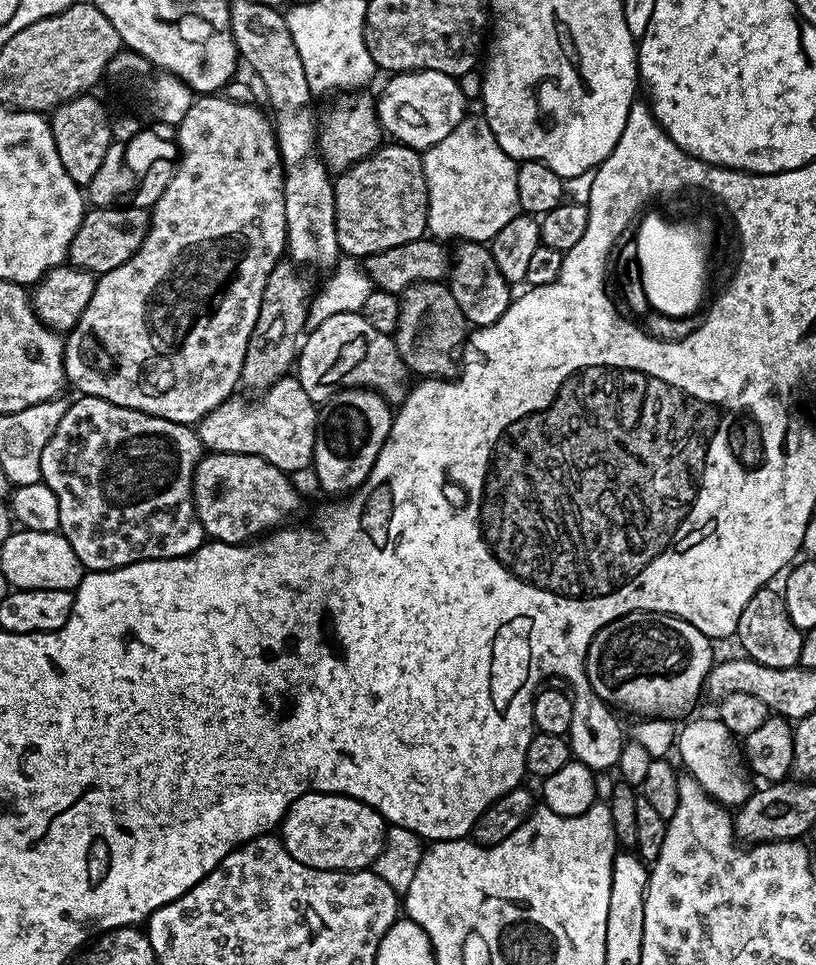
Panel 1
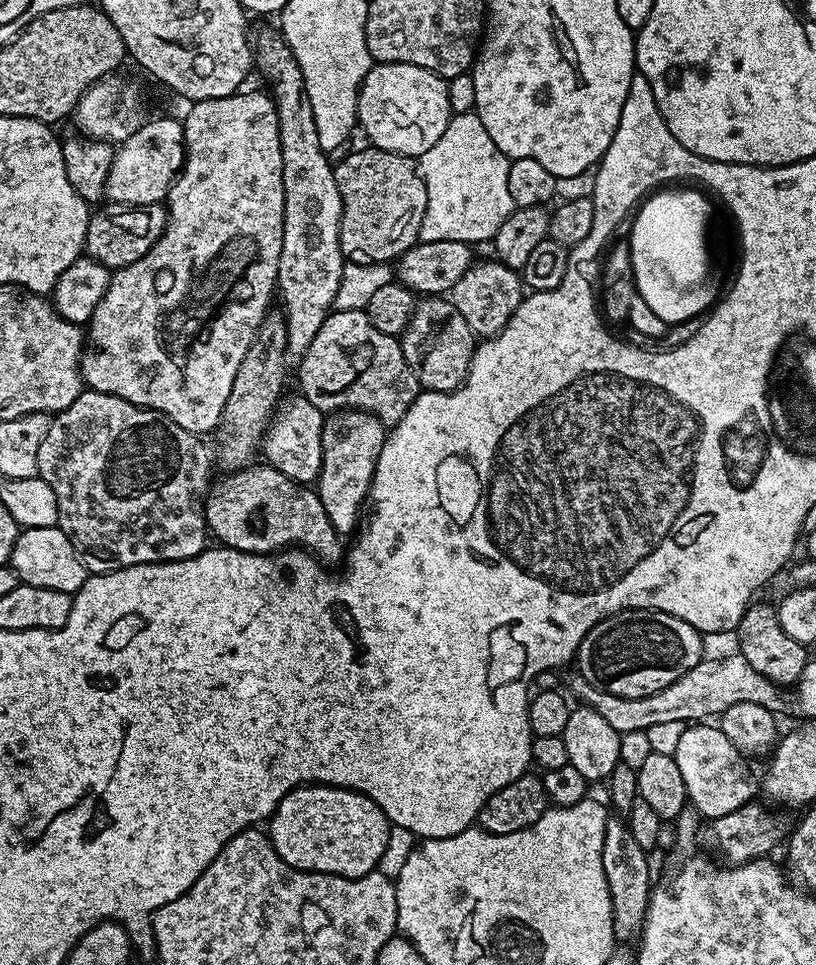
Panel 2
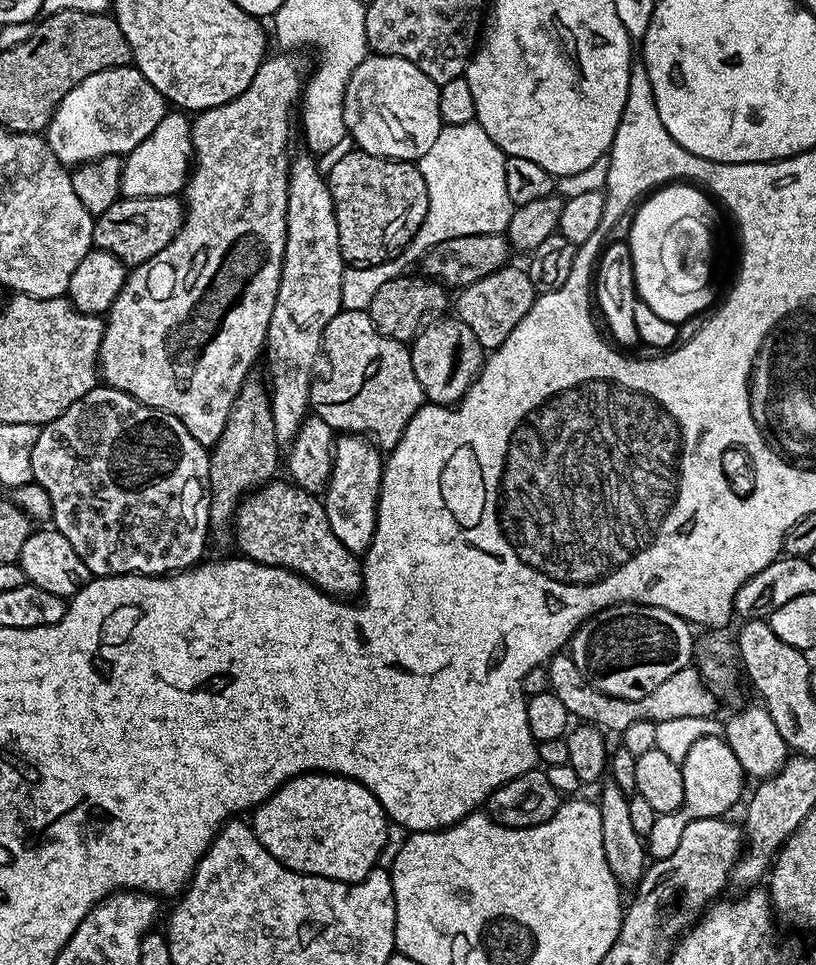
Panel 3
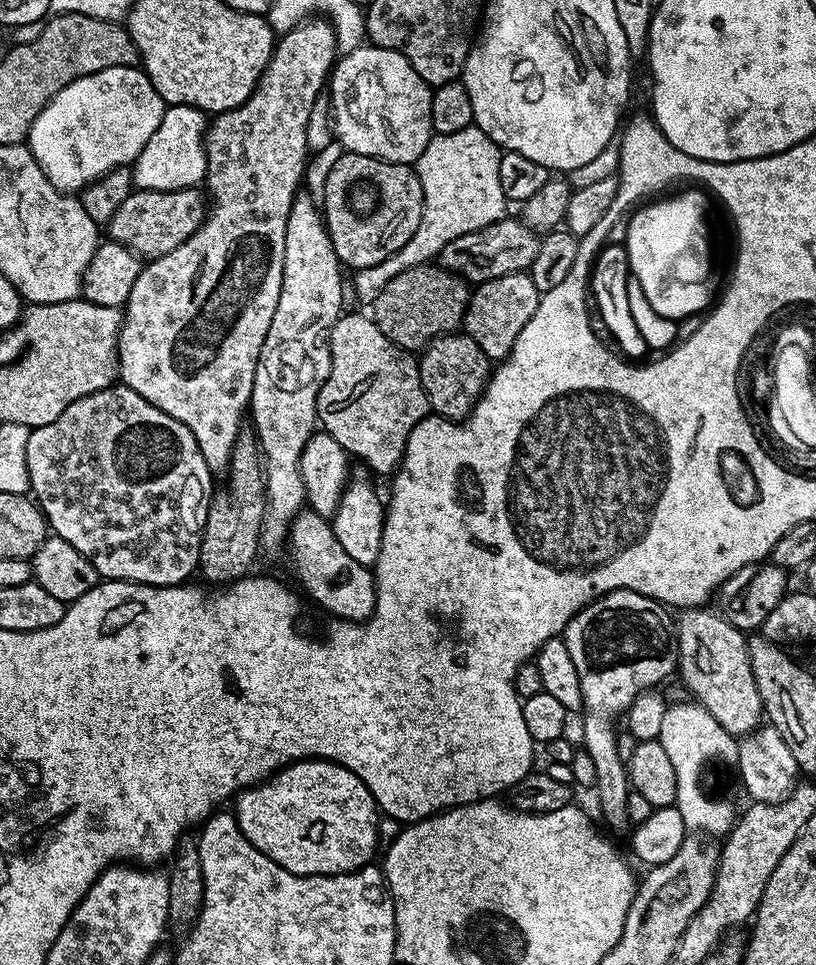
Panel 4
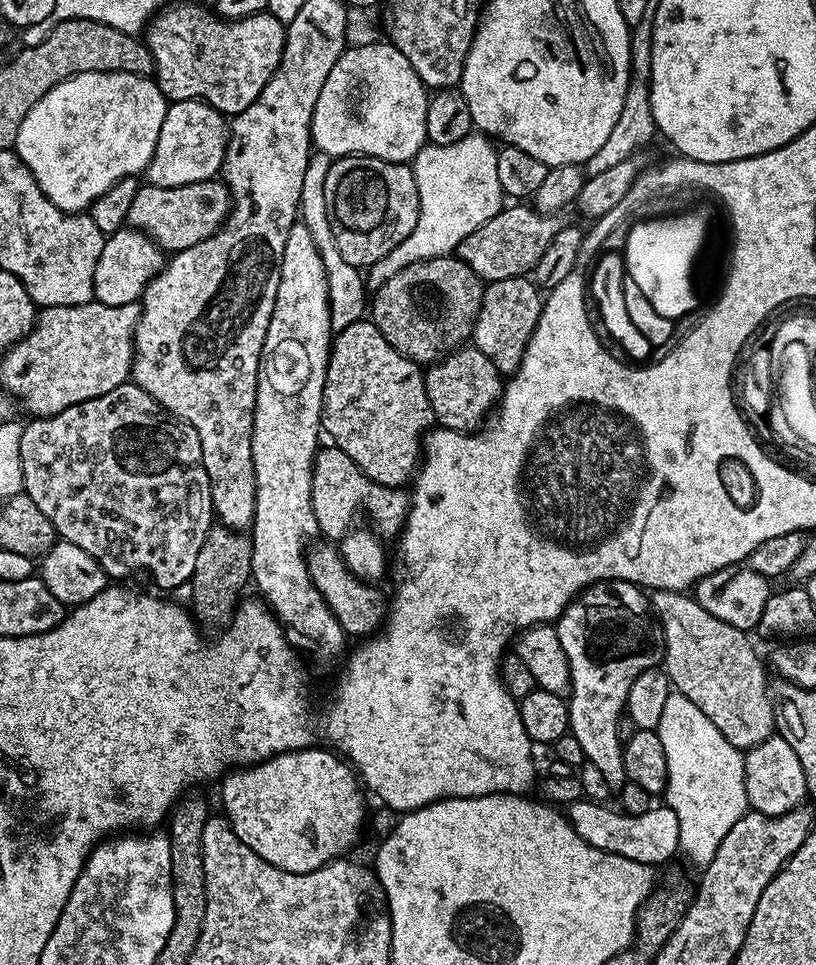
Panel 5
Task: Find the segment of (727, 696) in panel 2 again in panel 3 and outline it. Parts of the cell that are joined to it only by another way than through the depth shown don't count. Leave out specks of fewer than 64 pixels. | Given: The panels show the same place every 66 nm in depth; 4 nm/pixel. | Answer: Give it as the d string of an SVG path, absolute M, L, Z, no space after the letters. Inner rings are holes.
M557 654L548 661L550 674L550 691L566 706L569 717L577 721L595 725L605 733L616 732L623 734L626 726L634 726L634 722L650 720L658 725L670 722L670 718L712 718L716 712L716 696L707 680L700 674L699 667L689 666L678 670L678 674L670 674L666 682L654 686L642 698L614 698L598 691L598 689L584 679L582 670L578 670L578 662L574 662L571 654Z

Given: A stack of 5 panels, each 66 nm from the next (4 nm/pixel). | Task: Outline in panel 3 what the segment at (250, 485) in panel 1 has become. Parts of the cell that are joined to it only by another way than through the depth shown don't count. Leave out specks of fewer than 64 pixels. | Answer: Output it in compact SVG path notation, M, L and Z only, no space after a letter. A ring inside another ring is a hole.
M281 478L273 479L271 482L251 491L247 496L241 500L240 505L236 507L236 515L234 517L234 544L241 548L243 555L249 560L257 560L270 568L288 568L292 572L298 573L299 576L305 576L316 588L321 588L328 596L335 596L337 598L352 598L352 596L361 591L364 586L364 569L361 561L358 559L357 553L346 550L346 546L342 546L342 542L338 542L338 538L334 535L334 530L330 526L330 521L326 519L326 510L324 509L323 499L319 495L307 492L301 488L297 488L295 484L289 482L287 479Z

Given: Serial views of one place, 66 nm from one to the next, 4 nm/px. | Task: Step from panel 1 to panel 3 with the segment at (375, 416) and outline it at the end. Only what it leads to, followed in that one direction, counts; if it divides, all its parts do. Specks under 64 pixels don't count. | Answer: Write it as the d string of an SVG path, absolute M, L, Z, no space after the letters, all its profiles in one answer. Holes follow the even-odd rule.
M340 434L332 445L332 459L332 476L322 493L326 519L330 521L338 542L342 542L346 550L363 554L368 551L376 533L376 507L385 457L367 435Z

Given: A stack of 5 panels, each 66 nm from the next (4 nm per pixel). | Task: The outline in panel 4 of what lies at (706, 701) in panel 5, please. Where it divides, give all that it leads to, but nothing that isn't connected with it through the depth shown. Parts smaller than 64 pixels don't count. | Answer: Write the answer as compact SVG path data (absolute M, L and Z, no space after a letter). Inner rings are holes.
M707 607L683 609L675 617L678 642L678 676L693 692L695 703L704 707L716 719L718 726L733 738L747 736L761 727L764 703L758 694L758 682L754 682L754 670L750 666L748 636L735 628L730 621Z

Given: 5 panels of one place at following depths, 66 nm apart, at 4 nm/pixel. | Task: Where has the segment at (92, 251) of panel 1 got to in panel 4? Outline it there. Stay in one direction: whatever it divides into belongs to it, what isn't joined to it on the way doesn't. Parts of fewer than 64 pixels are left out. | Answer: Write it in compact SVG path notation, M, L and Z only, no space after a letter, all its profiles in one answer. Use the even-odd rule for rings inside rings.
M199 187L182 190L134 190L126 202L122 202L118 214L110 218L106 226L107 239L114 244L126 246L137 256L156 260L170 250L178 250L190 234L204 225L206 215L206 196Z

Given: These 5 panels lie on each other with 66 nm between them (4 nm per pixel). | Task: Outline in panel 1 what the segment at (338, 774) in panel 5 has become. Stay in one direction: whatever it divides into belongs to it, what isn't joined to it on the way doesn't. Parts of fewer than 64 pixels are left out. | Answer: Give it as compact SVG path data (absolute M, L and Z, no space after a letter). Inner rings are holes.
M307 792L290 806L278 828L290 858L307 868L358 872L373 867L384 845L386 821L366 802L333 792Z

